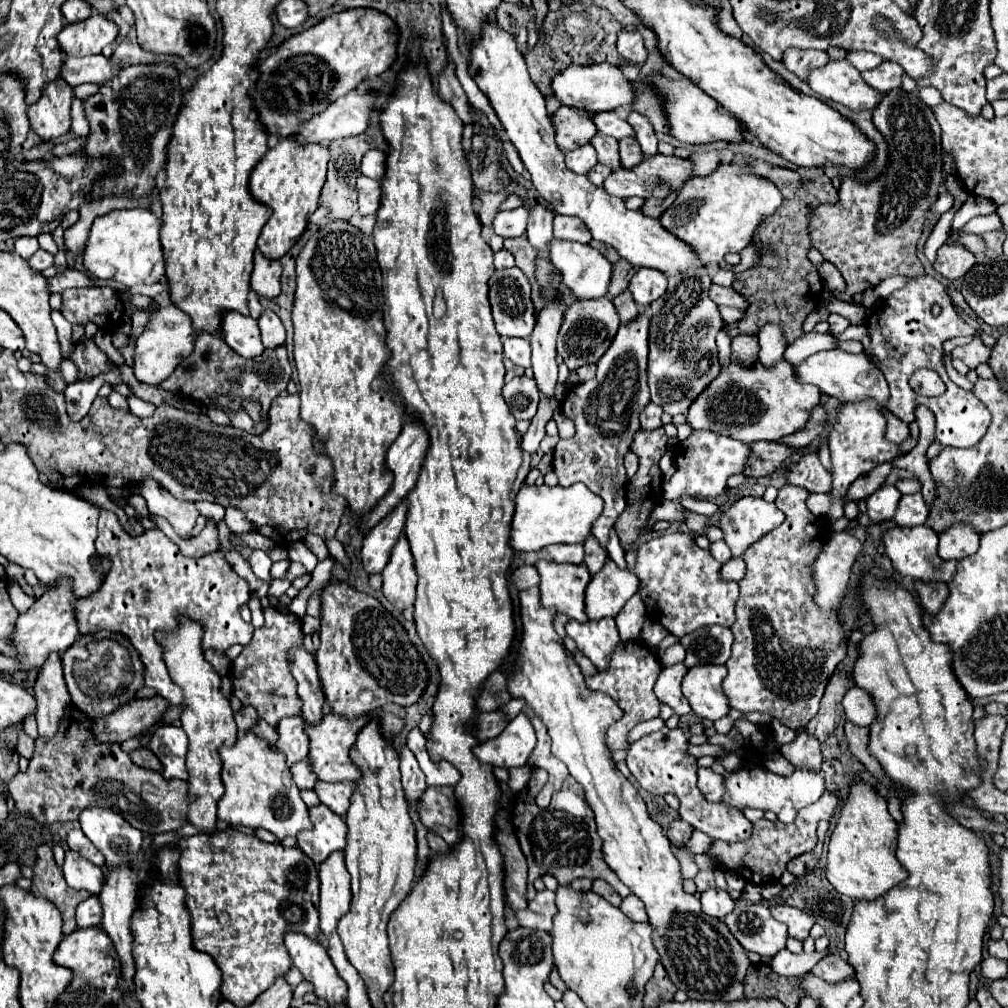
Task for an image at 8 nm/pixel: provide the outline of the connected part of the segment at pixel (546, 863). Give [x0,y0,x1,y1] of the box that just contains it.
[513,769,631,897]

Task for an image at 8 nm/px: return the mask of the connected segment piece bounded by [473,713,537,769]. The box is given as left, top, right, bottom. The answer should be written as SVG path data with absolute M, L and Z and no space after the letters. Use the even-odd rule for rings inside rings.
M519 713L513 721L507 723L501 735L473 747L473 755L481 763L511 769L511 767L525 765L535 743L537 739L535 739L533 725L523 713Z

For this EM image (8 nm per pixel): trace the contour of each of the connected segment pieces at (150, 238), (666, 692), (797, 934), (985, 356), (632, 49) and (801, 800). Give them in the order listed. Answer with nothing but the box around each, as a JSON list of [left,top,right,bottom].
[[83,209,165,287],[655,663,691,717],[771,905,815,941],[951,335,991,369],[617,31,647,65],[723,763,825,823]]

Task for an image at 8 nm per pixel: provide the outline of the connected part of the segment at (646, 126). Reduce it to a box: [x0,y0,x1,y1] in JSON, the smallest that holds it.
[627,109,657,157]

